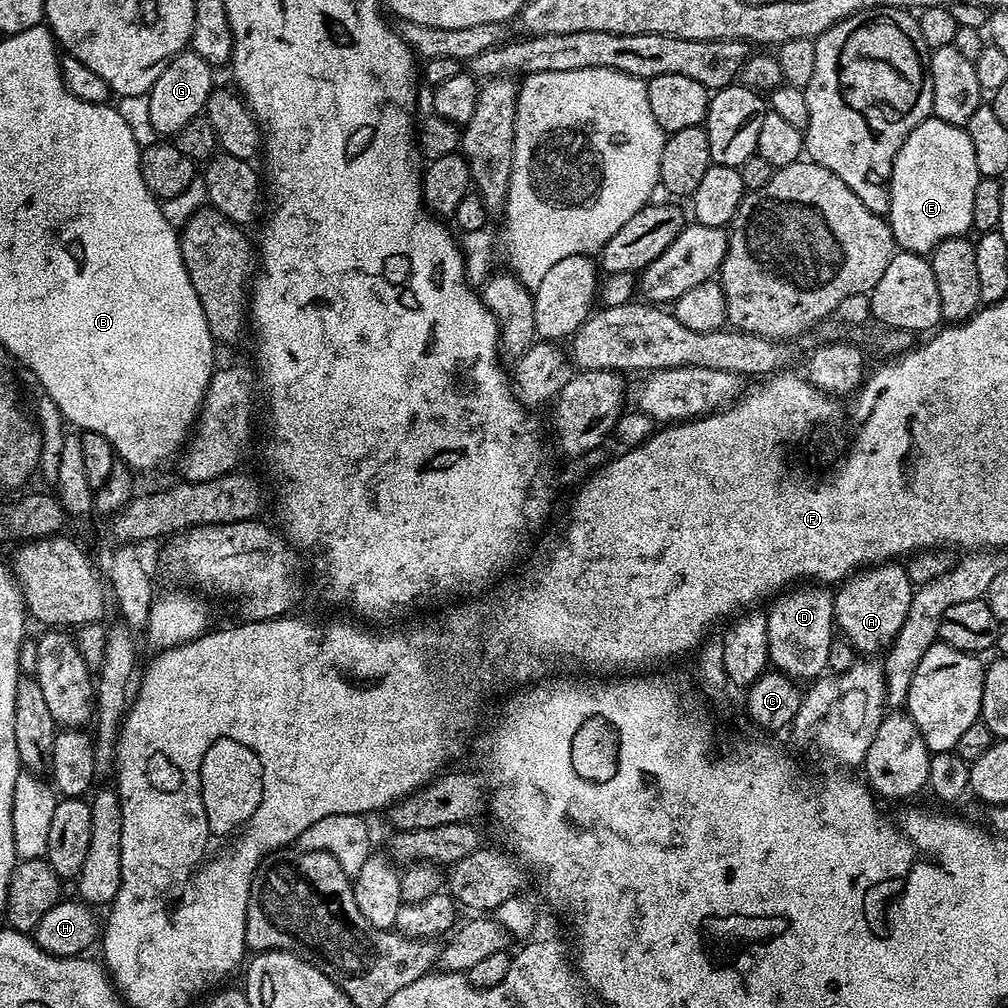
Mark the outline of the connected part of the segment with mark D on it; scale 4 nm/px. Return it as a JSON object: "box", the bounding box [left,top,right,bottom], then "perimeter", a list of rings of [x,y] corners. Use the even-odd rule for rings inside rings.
{"box":[767,586,834,682],"perimeter":[[[796,586],[771,601],[767,609],[768,659],[775,671],[783,672],[795,682],[803,682],[802,680],[812,682],[825,675],[830,658],[830,646],[834,639],[832,597],[833,593],[824,586]]]}

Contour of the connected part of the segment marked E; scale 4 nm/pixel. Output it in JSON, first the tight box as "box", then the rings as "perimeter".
{"box":[886,118,982,256],"perimeter":[[[929,118],[914,126],[906,142],[902,142],[892,163],[890,202],[886,205],[888,212],[886,221],[893,232],[895,247],[919,256],[928,256],[944,240],[964,236],[972,228],[974,190],[980,179],[982,177],[978,170],[978,162],[974,158],[974,146],[961,125]]]}

